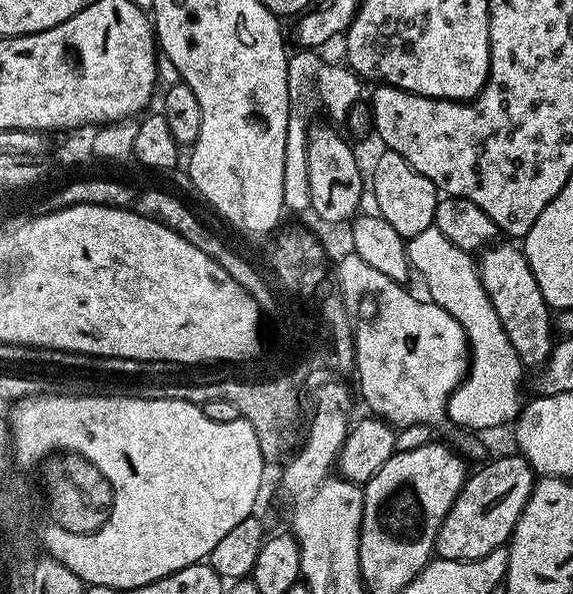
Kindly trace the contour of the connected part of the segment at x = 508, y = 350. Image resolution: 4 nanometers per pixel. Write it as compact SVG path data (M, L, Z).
M435 226L428 227L423 233L408 240L407 254L410 268L425 278L425 287L429 290L428 298L447 309L447 313L451 313L451 317L459 321L465 331L465 338L469 340L470 366L465 378L453 389L455 391L449 401L446 400L446 418L469 429L491 429L513 420L521 409L519 389L525 366L499 321L499 313L495 313L495 305L491 305L491 297L487 297L487 289L481 280L481 272L474 256L453 244Z

